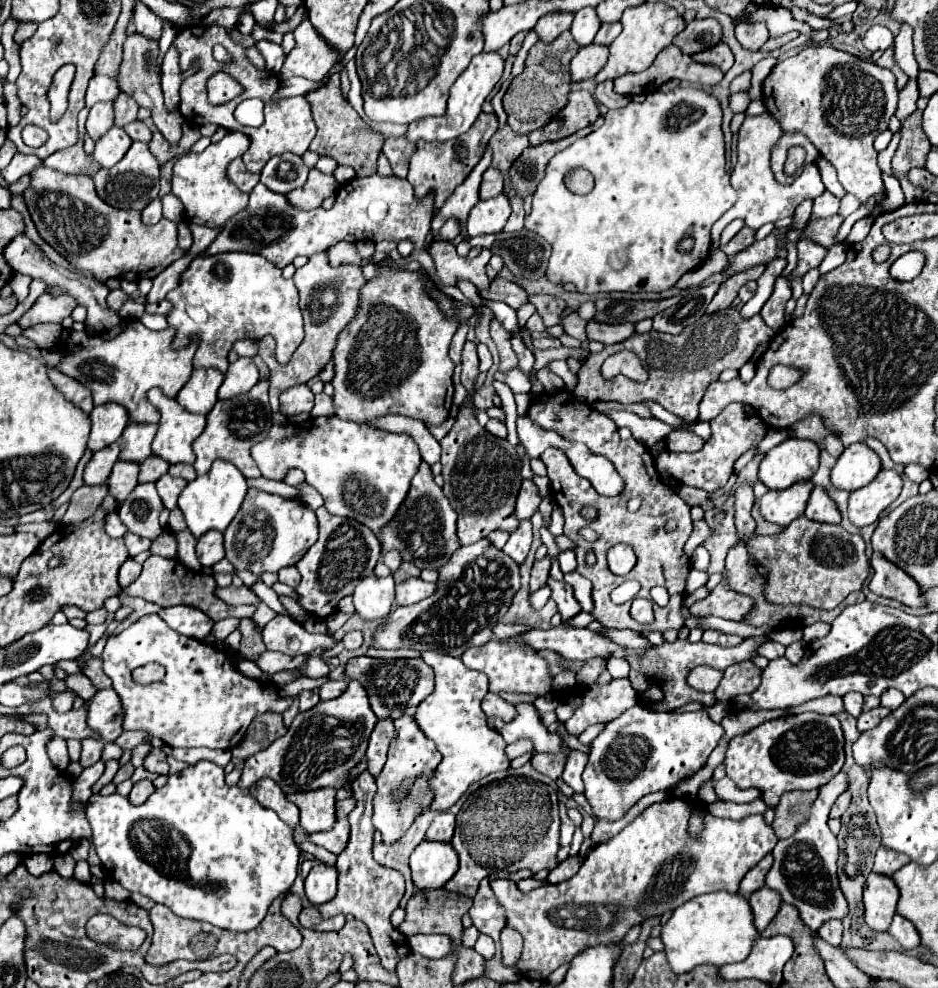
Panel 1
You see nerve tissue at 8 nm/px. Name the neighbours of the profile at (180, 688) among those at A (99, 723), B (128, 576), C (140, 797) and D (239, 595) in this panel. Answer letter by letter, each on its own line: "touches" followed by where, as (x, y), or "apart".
A: touches (121, 706)
B: apart
C: apart
D: apart

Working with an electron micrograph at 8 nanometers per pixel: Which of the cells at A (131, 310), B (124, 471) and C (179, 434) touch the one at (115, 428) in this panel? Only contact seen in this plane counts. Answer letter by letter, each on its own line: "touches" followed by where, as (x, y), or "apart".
A: apart
B: apart
C: apart

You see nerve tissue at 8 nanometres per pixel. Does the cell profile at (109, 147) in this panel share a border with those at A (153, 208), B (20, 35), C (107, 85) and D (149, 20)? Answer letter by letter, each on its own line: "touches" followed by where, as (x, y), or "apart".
A: apart
B: apart
C: apart
D: apart

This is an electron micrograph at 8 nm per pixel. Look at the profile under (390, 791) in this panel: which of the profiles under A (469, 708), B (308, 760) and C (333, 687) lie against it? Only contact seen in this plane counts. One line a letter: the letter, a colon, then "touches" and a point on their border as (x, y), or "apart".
A: touches (438, 752)
B: apart
C: apart

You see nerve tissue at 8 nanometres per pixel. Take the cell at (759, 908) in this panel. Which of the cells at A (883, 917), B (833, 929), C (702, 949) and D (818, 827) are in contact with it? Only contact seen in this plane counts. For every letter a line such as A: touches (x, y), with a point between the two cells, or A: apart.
A: apart
B: apart
C: touches (753, 915)
D: touches (775, 890)

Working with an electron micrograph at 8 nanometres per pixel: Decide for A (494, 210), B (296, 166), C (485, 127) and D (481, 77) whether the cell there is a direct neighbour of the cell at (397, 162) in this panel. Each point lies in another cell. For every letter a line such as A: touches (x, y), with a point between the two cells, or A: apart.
A: apart
B: apart
C: touches (410, 159)
D: touches (409, 140)

